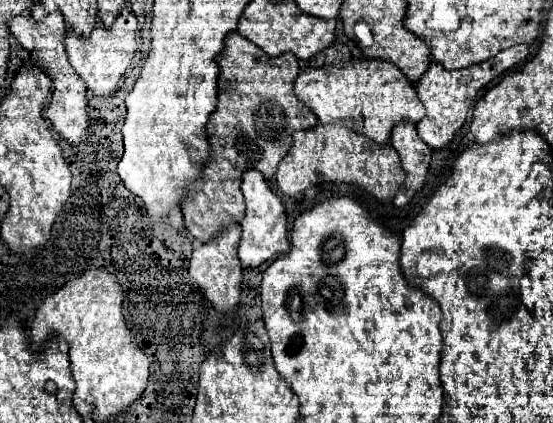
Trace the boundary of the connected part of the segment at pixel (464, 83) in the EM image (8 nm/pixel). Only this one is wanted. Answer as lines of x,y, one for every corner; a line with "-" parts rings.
519,44
519,46
511,46
511,48
501,50
497,56
493,56
481,64
473,64
473,66
461,68
461,70
447,70
439,62
431,62
429,70
415,84
419,98
427,108
425,118
417,124
419,138
425,140
431,148
447,146
453,140
455,132
465,124
467,112
473,108
475,96
479,94
479,90
483,90
491,80
495,80
497,76
501,76
503,72
507,72
515,64
523,62
527,58
527,54
529,54
529,46

